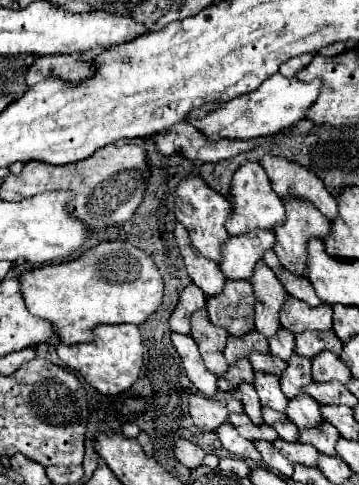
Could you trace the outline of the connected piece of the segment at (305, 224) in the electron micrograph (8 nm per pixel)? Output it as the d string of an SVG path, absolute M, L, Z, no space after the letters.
M290 198L284 200L286 206L286 222L276 226L276 246L274 252L280 260L280 264L296 274L306 276L308 268L308 240L318 238L324 240L330 234L330 222L312 208L306 200Z

